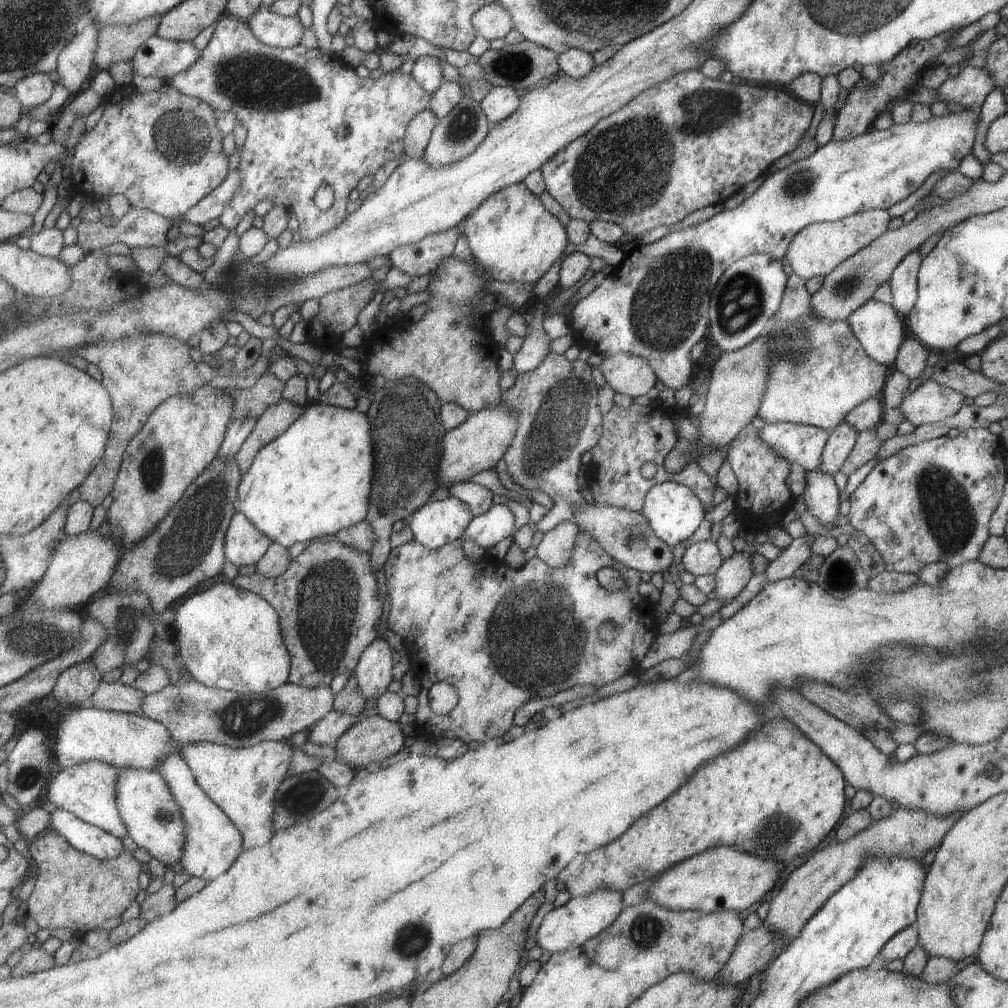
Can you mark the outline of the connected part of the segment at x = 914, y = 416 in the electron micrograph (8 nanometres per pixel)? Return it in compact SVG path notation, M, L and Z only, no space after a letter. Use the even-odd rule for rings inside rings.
M927 379L897 406L905 420L915 427L937 423L951 417L962 408L965 396L950 387Z

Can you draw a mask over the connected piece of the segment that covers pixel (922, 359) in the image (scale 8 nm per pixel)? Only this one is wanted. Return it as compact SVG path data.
M904 337L895 360L897 369L910 380L920 376L926 366L929 351L918 337Z

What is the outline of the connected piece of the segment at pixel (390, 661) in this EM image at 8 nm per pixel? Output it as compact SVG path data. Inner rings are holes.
M385 637L375 640L363 654L355 674L368 698L380 698L394 682L394 648Z

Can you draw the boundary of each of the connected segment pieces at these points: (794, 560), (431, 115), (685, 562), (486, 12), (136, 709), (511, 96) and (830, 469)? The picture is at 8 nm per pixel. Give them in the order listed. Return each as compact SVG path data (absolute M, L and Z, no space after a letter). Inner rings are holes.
M806 534L792 539L790 546L778 554L765 570L767 582L792 577L794 572L806 563L813 553L813 542L818 535Z
M432 108L423 110L409 126L407 157L422 159L440 122L439 114Z
M714 540L699 541L690 545L683 555L681 567L695 577L714 575L724 562L720 549Z
M500 1L489 4L474 17L481 36L487 40L506 38L515 28L514 15Z
M121 680L115 683L101 684L90 704L97 709L118 711L121 713L141 714L143 698L147 695L134 685L127 685Z
M493 87L481 103L492 124L497 125L521 109L523 96L514 87Z
M847 422L835 426L824 447L819 466L820 470L829 475L840 471L854 448L857 436L857 430L854 430Z

